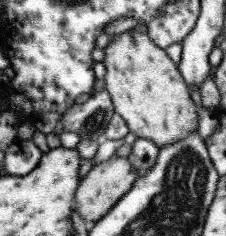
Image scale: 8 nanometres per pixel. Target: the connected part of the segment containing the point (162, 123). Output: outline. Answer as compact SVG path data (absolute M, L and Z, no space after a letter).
M128 31L112 37L104 48L105 90L111 96L114 112L123 117L129 132L134 132L138 138L149 139L161 148L197 131L199 118L195 102L178 64L169 58L166 49L141 32Z

